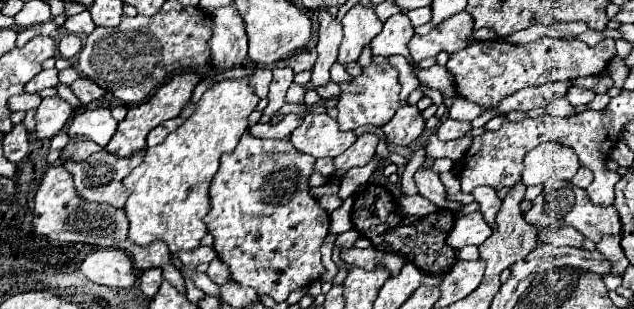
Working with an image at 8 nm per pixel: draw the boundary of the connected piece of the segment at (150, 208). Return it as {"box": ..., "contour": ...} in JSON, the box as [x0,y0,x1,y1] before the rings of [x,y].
{"box":[123,79,257,255],"contour":[[[229,79],[213,85],[205,95],[201,97],[197,109],[185,123],[167,135],[167,139],[161,145],[155,145],[145,151],[145,157],[141,165],[137,165],[131,175],[123,181],[131,189],[131,195],[125,203],[125,213],[129,217],[129,239],[137,245],[149,245],[155,239],[161,239],[169,245],[171,255],[177,255],[179,251],[191,251],[199,247],[199,241],[207,233],[207,227],[203,223],[203,217],[211,209],[209,201],[209,185],[219,169],[219,159],[223,153],[233,151],[241,139],[241,135],[247,131],[247,117],[253,113],[257,105],[257,95],[253,93],[253,87],[249,85],[249,79]]]}

